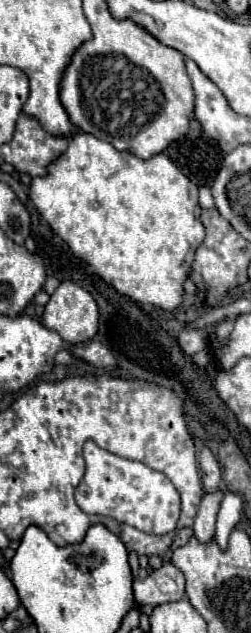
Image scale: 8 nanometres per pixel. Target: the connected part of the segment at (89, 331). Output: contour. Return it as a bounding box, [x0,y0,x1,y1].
[42,281,98,343]

